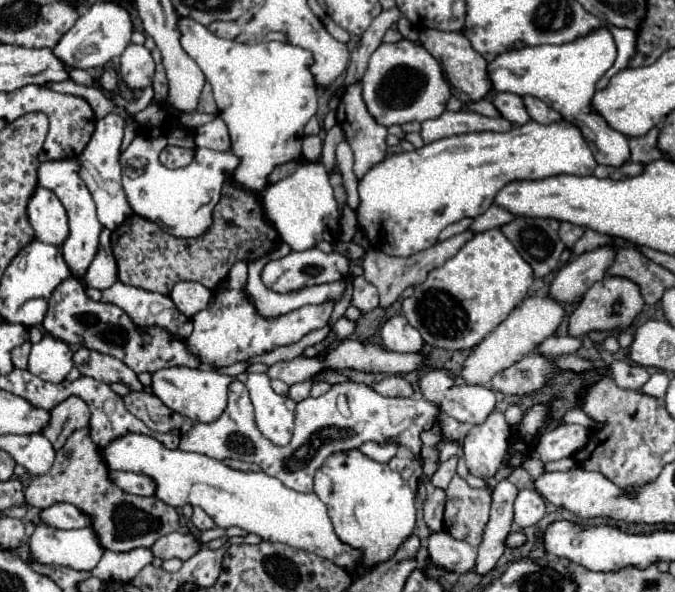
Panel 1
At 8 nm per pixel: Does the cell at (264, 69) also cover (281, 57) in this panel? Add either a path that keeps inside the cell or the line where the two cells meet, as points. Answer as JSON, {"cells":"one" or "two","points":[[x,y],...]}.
{"cells":"one","points":[[270,61]]}

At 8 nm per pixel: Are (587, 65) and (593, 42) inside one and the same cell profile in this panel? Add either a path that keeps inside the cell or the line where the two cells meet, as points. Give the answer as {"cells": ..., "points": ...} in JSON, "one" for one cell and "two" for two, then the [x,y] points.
{"cells":"one","points":[[592,53]]}

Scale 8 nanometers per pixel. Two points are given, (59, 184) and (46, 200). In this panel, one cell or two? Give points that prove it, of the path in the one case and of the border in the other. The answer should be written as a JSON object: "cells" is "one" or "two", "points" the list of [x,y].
{"cells":"two","points":[[37,186],[50,189],[60,199],[60,203],[66,209],[69,234],[67,234],[61,248]]}

